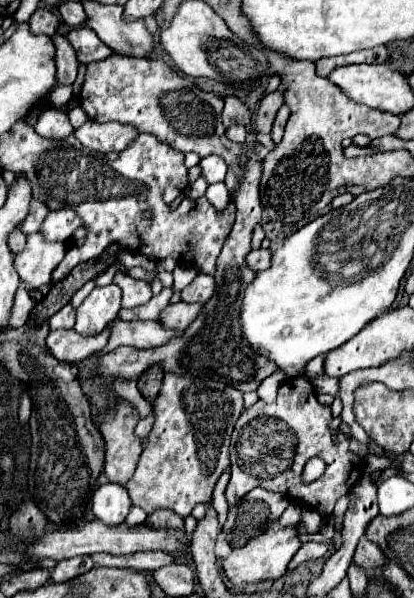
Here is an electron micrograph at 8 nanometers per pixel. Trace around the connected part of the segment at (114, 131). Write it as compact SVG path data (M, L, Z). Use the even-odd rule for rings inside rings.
M88 120L86 124L74 130L74 136L80 140L84 148L100 154L108 154L108 152L120 152L138 134L136 130L132 130L132 126L124 126L116 122L100 124L100 122Z

